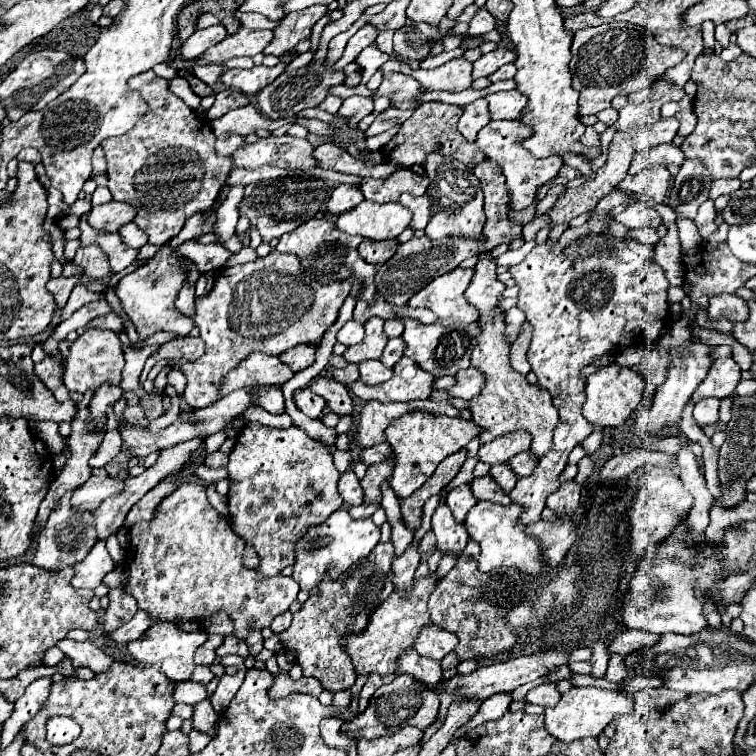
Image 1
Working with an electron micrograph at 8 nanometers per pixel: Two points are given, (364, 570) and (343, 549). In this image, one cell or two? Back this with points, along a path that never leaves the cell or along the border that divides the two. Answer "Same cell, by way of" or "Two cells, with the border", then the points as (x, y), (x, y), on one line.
Two cells, with the border (310, 592), (319, 585), (326, 574), (329, 573), (332, 577), (341, 575), (349, 567), (367, 558), (371, 551), (381, 543)

